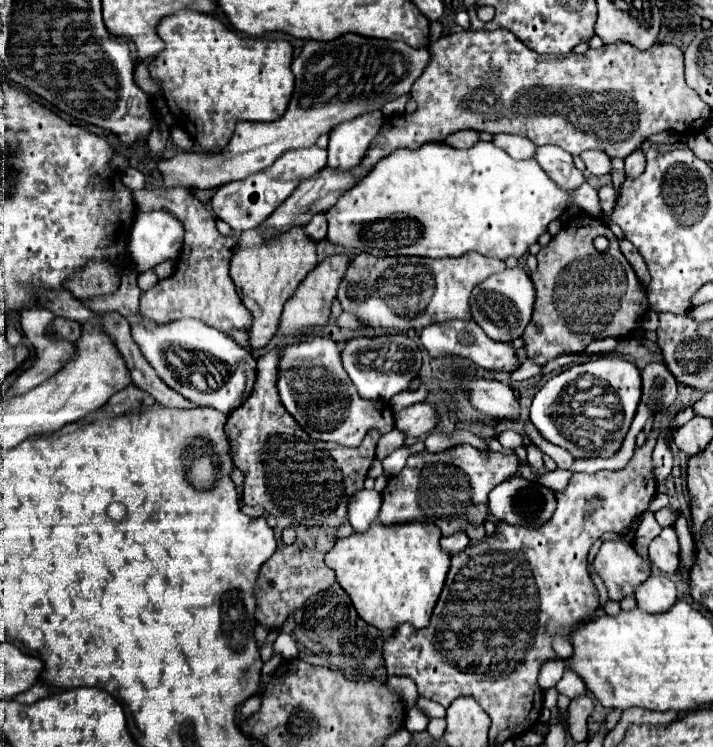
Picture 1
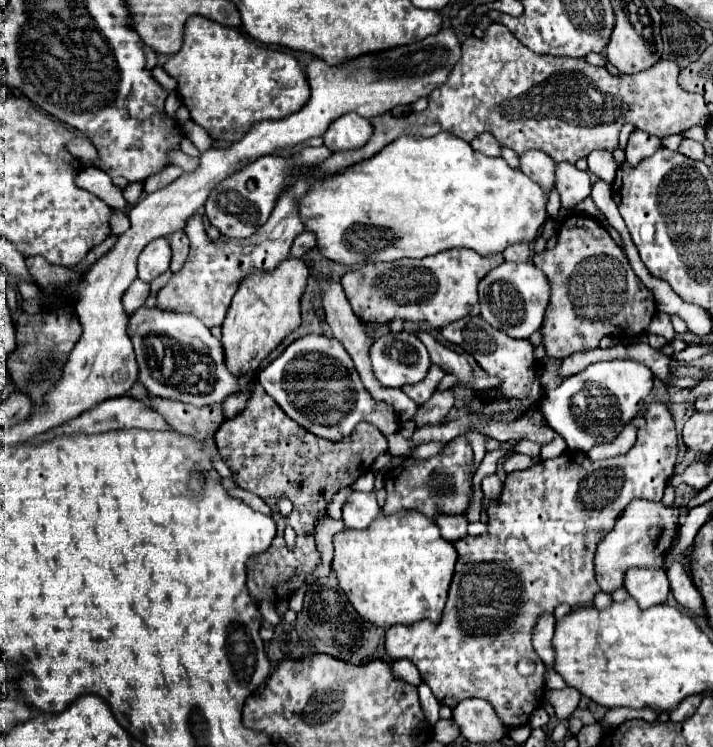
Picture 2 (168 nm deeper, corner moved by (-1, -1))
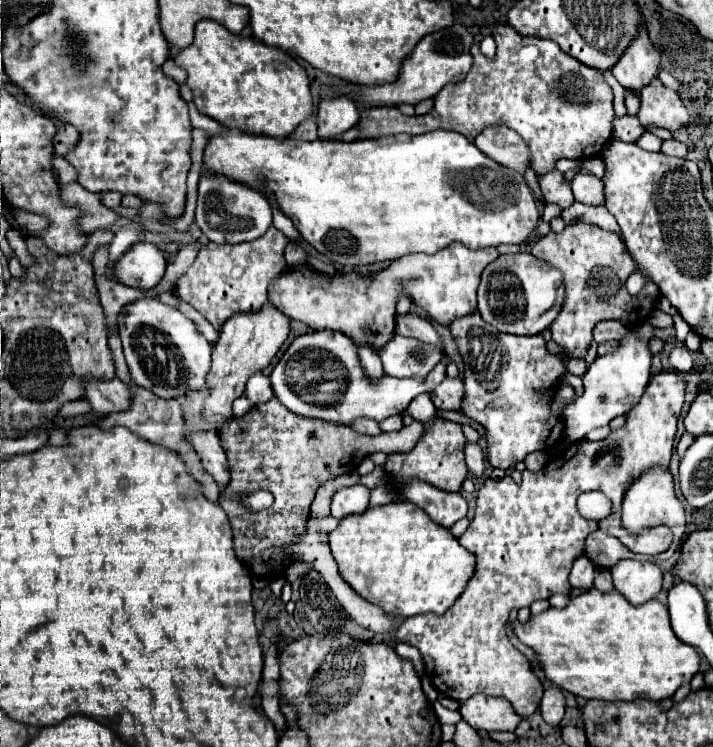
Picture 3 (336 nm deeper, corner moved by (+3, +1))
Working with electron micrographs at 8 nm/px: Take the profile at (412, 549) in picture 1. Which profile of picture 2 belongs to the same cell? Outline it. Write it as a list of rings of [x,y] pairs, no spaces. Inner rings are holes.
[[[400,511],[394,515],[380,515],[364,531],[344,529],[334,537],[334,561],[332,569],[338,575],[338,583],[358,615],[378,627],[390,627],[394,623],[418,623],[430,619],[438,623],[448,597],[448,587],[454,573],[456,549],[452,543],[440,537],[438,525],[416,511]]]

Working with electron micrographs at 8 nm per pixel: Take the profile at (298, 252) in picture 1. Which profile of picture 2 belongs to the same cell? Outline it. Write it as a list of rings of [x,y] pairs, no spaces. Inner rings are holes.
[[[288,257],[272,271],[252,271],[240,281],[222,325],[226,365],[232,369],[232,373],[240,375],[248,369],[258,369],[260,361],[300,325],[300,299],[308,277],[310,269],[306,261],[302,257]]]

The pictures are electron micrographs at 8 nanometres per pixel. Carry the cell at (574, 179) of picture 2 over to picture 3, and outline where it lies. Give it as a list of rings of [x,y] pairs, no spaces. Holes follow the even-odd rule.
[[[578,173],[572,179],[572,193],[574,199],[584,205],[604,205],[604,183],[596,175],[582,175]]]

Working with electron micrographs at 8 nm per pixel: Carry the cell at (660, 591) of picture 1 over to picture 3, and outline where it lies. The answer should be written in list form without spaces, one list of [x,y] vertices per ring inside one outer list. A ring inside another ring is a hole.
[[[618,561],[612,569],[614,589],[620,591],[632,605],[642,605],[654,599],[662,589],[662,571],[650,561]]]

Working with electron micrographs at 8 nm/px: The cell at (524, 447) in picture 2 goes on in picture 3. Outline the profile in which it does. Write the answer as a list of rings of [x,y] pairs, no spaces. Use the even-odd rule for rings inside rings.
[[[472,311],[472,315],[452,321],[450,331],[464,359],[466,397],[462,401],[462,413],[486,429],[486,435],[488,435],[486,437],[486,443],[488,443],[486,459],[492,467],[506,471],[508,467],[524,461],[526,455],[534,451],[546,451],[554,443],[564,439],[564,421],[562,417],[556,417],[550,413],[550,405],[554,401],[558,381],[566,373],[566,365],[560,355],[548,353],[546,341],[542,335],[518,337],[518,335],[500,333],[492,325],[484,323],[478,311]]]

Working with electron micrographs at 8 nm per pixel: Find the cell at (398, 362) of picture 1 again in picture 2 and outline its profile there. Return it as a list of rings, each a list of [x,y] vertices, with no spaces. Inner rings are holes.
[[[406,331],[400,333],[388,333],[380,339],[376,339],[370,347],[370,363],[372,363],[372,373],[374,377],[384,385],[384,387],[402,387],[408,383],[418,383],[426,377],[430,369],[430,357],[424,347],[424,343]]]

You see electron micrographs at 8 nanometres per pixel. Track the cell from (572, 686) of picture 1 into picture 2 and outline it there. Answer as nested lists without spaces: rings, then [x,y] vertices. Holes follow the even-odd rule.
[[[564,687],[560,691],[548,691],[548,699],[554,705],[556,717],[560,721],[566,721],[572,715],[572,711],[578,707],[580,691],[578,689],[572,689],[572,687]]]

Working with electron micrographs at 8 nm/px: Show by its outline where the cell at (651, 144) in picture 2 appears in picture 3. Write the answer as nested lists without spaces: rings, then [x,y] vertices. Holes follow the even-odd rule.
[[[634,115],[616,117],[616,119],[612,121],[612,125],[614,125],[612,135],[614,135],[616,139],[620,139],[620,141],[626,141],[626,143],[638,141],[638,137],[644,133],[638,117],[634,117]]]

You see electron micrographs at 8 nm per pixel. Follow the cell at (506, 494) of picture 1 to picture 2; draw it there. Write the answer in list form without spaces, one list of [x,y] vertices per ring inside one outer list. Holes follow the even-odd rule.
[[[488,475],[482,481],[482,493],[488,499],[498,499],[502,493],[502,479],[498,475]]]

